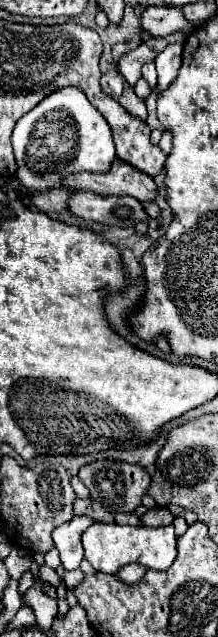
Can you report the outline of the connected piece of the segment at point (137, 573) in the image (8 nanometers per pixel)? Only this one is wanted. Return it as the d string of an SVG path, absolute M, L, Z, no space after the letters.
M127 564L127 566L123 566L115 576L123 582L123 584L137 584L137 580L141 578L141 576L144 576L145 572L147 571L147 568L143 566L143 564Z

